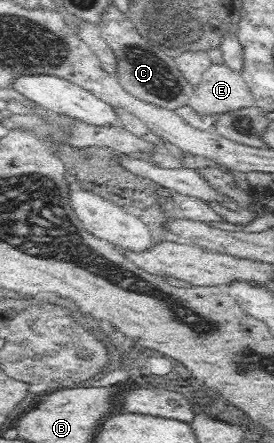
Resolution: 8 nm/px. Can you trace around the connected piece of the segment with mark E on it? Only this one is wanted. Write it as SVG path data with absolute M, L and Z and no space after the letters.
M212 62L204 71L200 83L191 89L187 105L200 114L214 116L255 106L254 97L247 93L246 80L224 62Z

